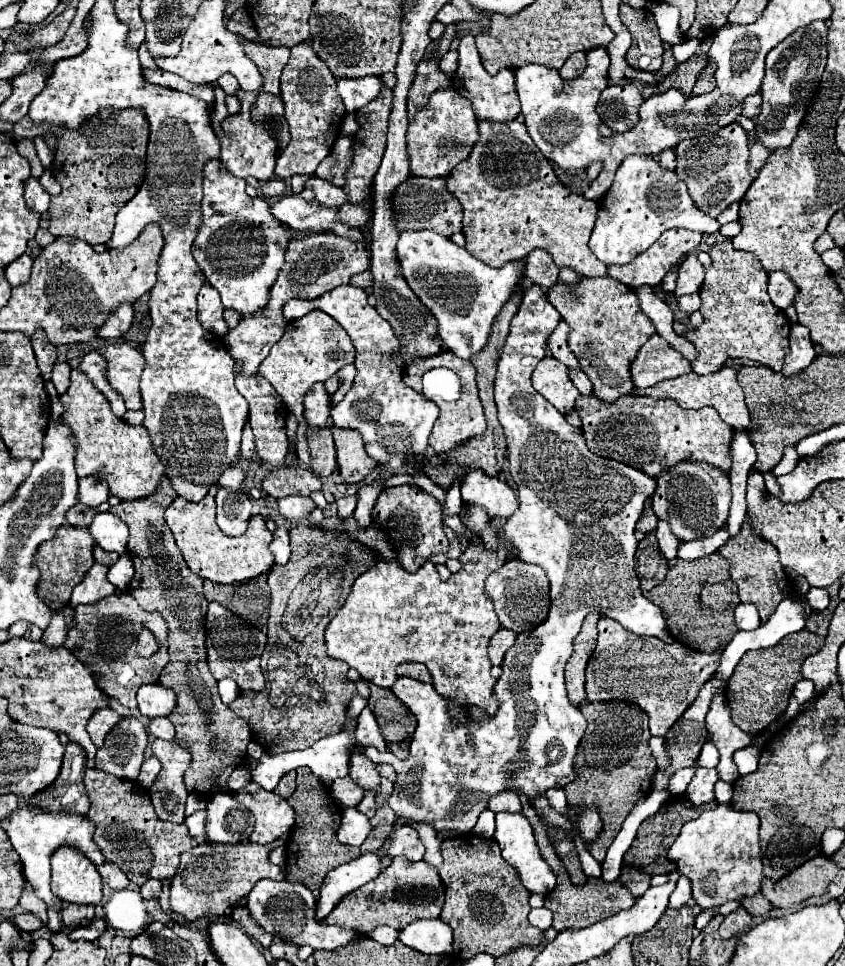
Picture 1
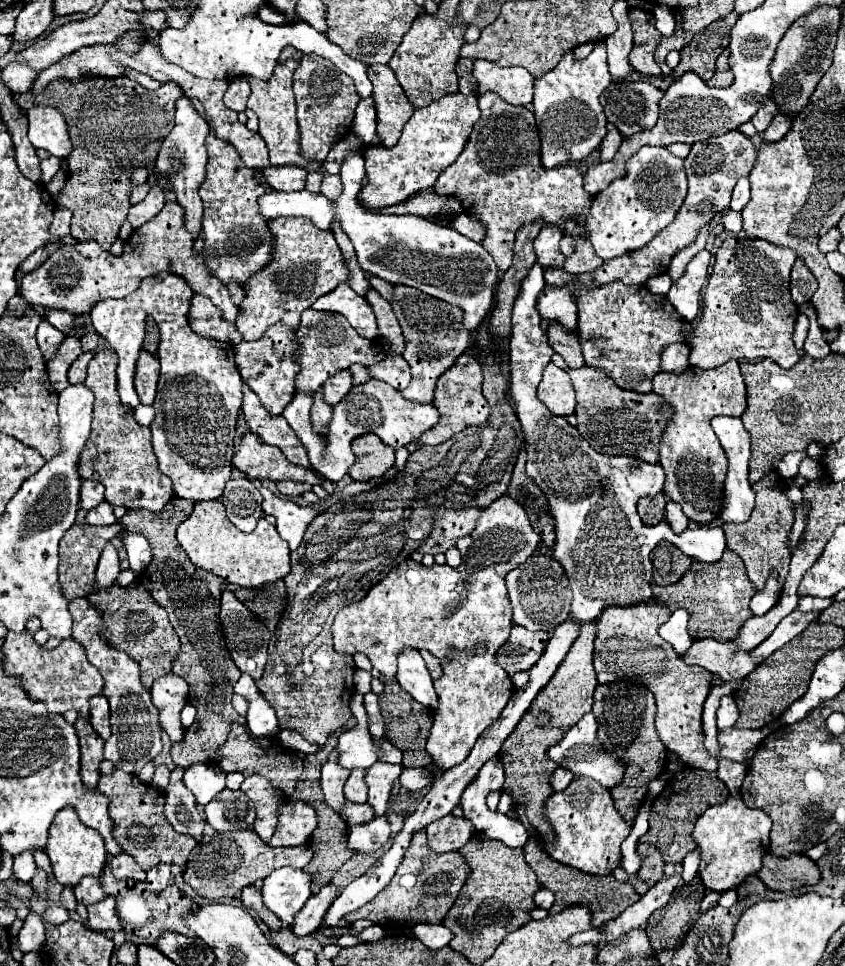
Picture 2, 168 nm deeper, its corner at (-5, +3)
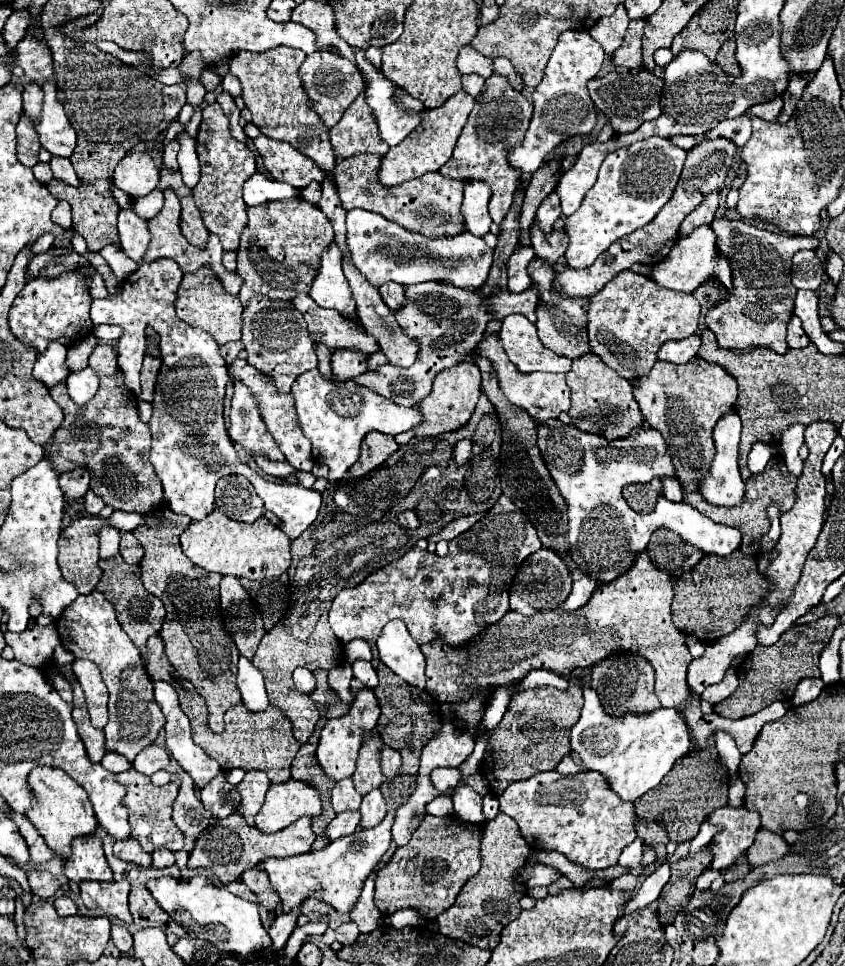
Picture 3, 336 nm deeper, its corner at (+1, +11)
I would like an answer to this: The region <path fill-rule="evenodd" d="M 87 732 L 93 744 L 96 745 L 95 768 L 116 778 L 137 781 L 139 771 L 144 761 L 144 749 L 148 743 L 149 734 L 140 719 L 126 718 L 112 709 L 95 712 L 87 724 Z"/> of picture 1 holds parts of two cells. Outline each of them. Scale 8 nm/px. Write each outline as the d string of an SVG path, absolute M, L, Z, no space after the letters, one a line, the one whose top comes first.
M104 709L92 715L87 724L87 732L96 749L104 746L106 735L124 718L112 709Z
M124 718L106 735L104 746L97 749L95 768L116 778L137 781L139 771L144 761L144 749L148 743L149 734L140 719Z

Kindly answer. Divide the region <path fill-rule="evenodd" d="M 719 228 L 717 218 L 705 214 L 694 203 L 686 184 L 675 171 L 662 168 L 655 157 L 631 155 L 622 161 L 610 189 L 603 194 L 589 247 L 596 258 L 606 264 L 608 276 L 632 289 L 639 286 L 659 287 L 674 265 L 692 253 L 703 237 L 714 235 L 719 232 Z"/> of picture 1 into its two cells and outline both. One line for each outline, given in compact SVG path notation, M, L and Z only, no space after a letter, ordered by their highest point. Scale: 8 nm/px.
M631 155L622 161L610 189L603 194L589 247L607 267L622 267L646 252L666 230L675 228L710 237L719 232L720 224L694 203L675 171L662 168L655 157Z
M683 228L666 230L660 238L641 255L636 256L632 263L625 264L622 267L607 267L608 276L630 286L630 288L639 288L639 286L659 287L666 274L674 265L679 264L685 255L692 253L697 248L704 235L699 232L690 231Z

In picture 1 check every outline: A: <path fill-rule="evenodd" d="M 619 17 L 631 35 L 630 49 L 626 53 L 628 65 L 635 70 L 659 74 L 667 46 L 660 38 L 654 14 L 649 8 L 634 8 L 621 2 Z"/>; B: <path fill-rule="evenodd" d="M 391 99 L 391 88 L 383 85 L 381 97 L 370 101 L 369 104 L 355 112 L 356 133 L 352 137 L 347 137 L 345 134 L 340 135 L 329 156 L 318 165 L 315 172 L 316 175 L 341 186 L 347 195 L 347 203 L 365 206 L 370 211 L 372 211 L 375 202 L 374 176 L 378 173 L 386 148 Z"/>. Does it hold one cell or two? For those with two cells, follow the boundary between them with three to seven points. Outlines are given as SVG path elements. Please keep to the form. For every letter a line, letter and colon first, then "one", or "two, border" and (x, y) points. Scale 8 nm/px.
A: one
B: two, border (351, 137), (350, 162), (345, 169), (344, 182), (340, 185)

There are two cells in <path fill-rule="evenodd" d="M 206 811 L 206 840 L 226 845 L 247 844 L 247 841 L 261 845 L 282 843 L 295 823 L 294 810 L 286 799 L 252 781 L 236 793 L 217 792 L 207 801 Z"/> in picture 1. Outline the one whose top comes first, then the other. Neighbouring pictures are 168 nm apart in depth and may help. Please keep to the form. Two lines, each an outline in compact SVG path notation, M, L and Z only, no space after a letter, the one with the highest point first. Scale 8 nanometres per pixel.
M252 781L233 795L254 814L255 827L249 841L268 845L282 843L289 837L295 823L295 813L286 799Z
M217 792L206 806L206 840L220 844L247 844L255 827L254 814L233 793Z

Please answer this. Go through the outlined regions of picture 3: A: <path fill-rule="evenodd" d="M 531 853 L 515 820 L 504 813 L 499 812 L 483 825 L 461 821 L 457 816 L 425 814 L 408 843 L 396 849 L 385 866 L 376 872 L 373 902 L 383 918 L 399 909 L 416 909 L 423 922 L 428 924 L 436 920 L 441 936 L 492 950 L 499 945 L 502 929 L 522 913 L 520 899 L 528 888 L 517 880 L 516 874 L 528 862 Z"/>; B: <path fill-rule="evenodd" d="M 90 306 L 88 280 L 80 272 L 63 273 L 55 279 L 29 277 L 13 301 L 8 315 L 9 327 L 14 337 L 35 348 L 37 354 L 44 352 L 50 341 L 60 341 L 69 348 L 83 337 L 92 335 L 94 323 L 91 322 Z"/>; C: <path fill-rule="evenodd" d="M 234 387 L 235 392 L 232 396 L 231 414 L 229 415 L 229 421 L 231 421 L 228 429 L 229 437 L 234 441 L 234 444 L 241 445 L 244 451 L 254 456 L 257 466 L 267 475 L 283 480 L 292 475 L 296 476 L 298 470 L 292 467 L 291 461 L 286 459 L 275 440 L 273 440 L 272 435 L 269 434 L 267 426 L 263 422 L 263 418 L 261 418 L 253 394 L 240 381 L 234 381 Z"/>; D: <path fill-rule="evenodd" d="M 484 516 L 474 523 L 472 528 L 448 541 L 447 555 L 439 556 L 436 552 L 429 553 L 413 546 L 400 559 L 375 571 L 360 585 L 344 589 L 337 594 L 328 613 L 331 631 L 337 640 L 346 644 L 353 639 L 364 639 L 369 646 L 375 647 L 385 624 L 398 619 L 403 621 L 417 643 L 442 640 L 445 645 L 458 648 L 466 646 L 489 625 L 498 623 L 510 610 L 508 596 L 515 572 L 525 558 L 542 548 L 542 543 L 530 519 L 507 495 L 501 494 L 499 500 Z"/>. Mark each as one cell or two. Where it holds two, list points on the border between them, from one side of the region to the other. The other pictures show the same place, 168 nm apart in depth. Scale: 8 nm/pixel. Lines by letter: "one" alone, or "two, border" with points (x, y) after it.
A: two, border (480, 825), (479, 868), (462, 885), (450, 906), (436, 919)
B: one
C: two, border (254, 456), (262, 454), (274, 461), (287, 459)
D: one

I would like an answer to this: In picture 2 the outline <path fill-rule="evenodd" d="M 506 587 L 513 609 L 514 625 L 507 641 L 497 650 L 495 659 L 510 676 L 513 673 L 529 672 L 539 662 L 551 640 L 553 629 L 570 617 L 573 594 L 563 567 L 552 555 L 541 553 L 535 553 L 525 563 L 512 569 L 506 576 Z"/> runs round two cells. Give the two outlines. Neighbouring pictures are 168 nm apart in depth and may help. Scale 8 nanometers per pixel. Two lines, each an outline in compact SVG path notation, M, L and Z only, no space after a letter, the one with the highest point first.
M535 555L529 557L525 563L512 569L506 576L508 597L513 609L512 621L514 625L525 627L527 631L553 632L563 621L570 617L573 594L569 585L569 578L563 567L552 555Z
M513 625L509 637L497 650L495 659L507 674L529 672L545 652L552 634L547 631L527 631L525 627Z

